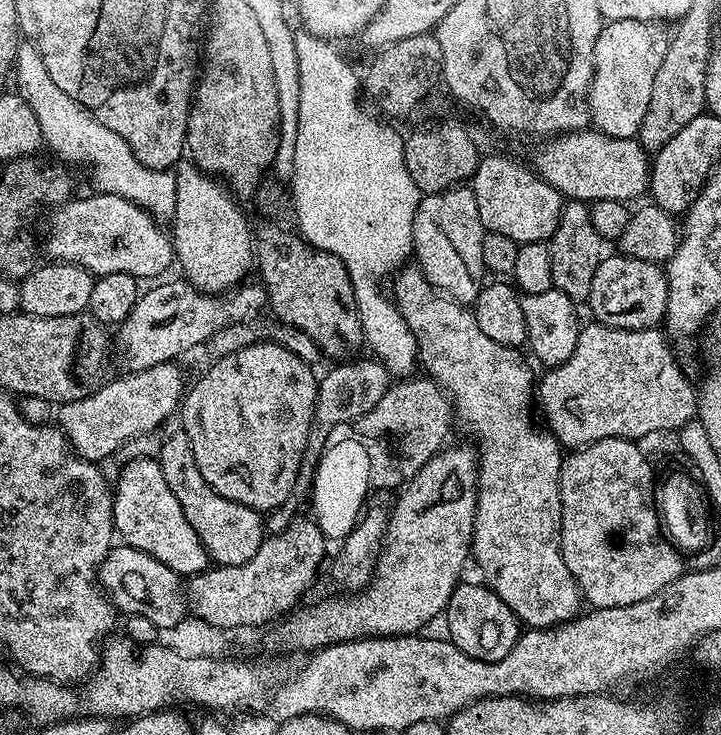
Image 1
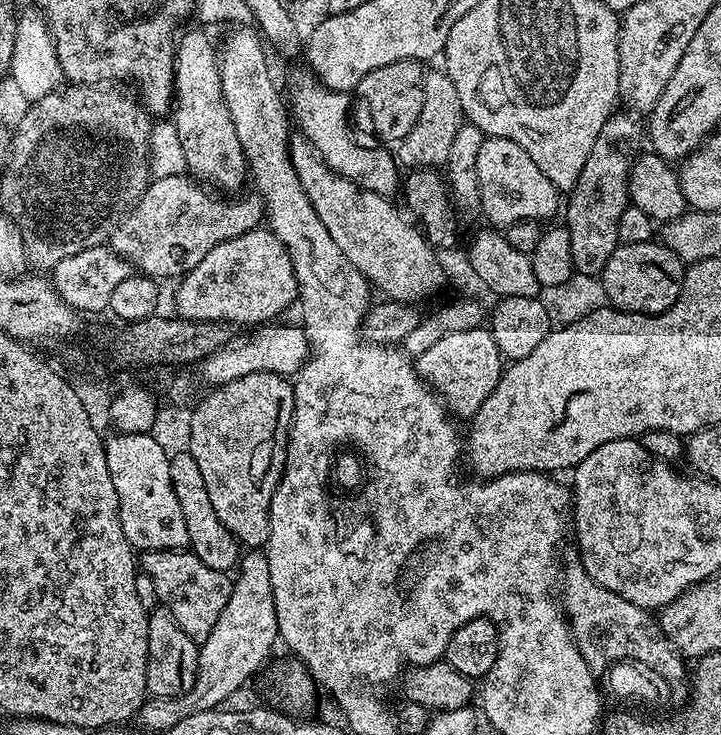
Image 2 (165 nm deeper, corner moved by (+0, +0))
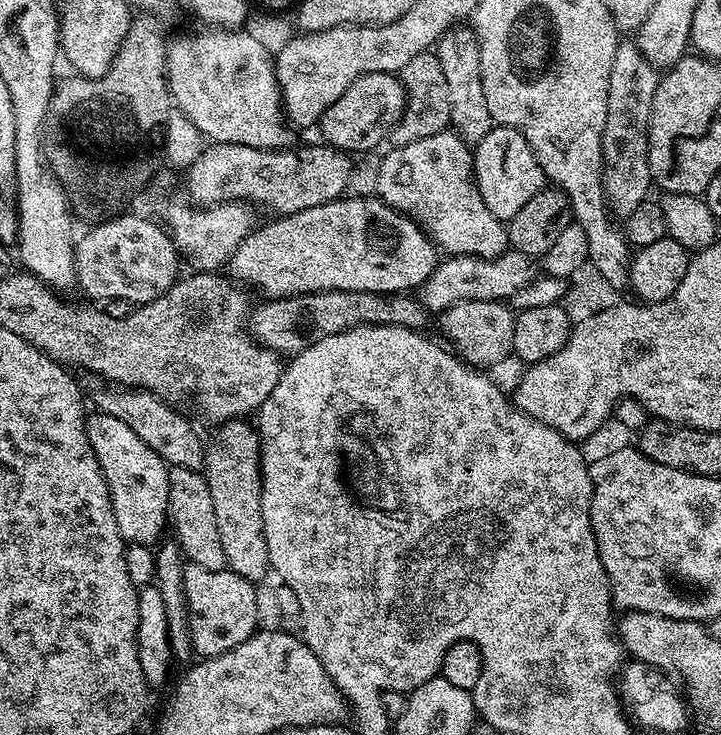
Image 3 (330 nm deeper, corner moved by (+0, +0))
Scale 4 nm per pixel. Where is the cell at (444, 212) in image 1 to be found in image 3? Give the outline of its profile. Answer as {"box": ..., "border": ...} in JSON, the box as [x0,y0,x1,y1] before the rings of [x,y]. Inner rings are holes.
{"box":[434,26,494,146],"border":[[[455,26],[445,36],[440,37],[434,51],[442,62],[442,75],[446,78],[446,87],[450,94],[451,127],[469,146],[478,145],[482,138],[486,138],[486,134],[490,134],[494,121],[486,106],[486,94],[482,94],[476,36],[471,27]]]}

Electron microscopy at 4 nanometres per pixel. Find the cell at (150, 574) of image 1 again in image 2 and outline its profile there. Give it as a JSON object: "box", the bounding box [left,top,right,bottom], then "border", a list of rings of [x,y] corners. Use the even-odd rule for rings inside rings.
{"box":[138,550,233,641],"border":[[[191,550],[146,552],[139,557],[138,564],[143,575],[154,582],[157,601],[174,614],[178,626],[182,626],[192,640],[204,641],[230,599],[233,577],[227,572],[210,570]]]}

